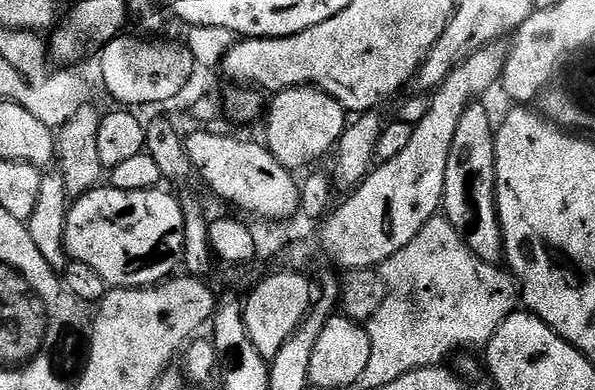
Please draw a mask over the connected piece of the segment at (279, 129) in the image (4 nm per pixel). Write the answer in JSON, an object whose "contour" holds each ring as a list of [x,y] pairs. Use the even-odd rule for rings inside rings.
{"contour":[[[291,87],[277,91],[271,96],[266,107],[266,124],[268,128],[262,136],[267,149],[283,167],[311,168],[324,154],[335,148],[346,126],[346,112],[333,95],[320,91],[317,87]]]}

